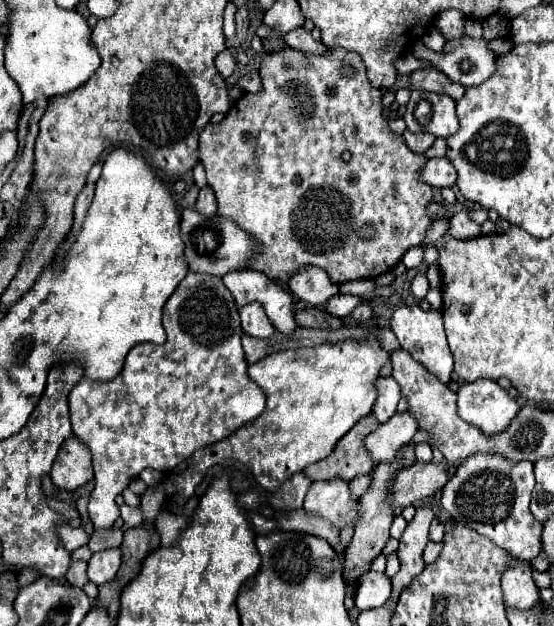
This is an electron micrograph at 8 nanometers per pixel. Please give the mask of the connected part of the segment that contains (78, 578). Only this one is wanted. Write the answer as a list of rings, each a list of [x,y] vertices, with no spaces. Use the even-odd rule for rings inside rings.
[[[71,560],[71,566],[69,566],[67,574],[65,574],[65,580],[71,582],[71,586],[79,586],[81,588],[81,586],[85,586],[89,582],[85,570],[87,570],[87,562]]]

